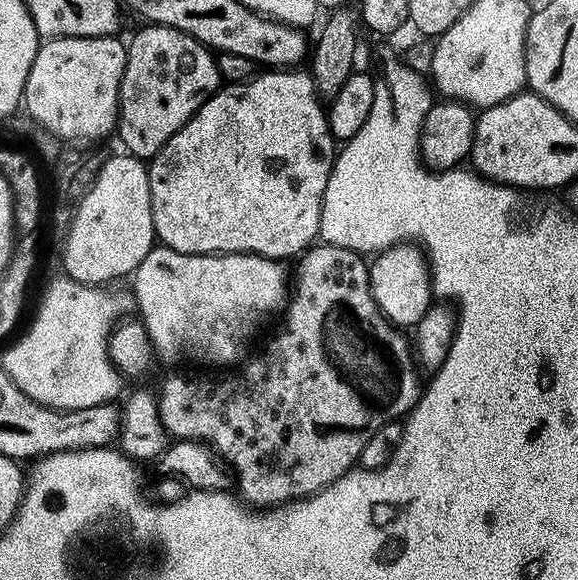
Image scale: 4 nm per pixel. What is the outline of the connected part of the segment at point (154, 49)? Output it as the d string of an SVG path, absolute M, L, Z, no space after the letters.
M152 24L142 25L142 30L134 36L133 39L128 39L127 49L125 51L125 71L123 72L123 80L121 81L121 100L119 103L119 121L115 127L116 133L121 133L121 142L126 151L132 157L142 160L152 160L159 151L163 148L163 144L167 144L167 140L171 140L171 136L179 128L183 128L183 124L187 124L195 116L195 112L199 112L199 108L203 108L203 104L207 104L207 100L211 100L211 96L216 94L223 85L223 79L219 68L217 67L217 59L214 51L206 47L199 40L193 39L187 32L177 31L173 27L158 26Z

